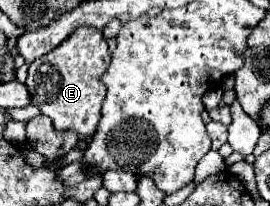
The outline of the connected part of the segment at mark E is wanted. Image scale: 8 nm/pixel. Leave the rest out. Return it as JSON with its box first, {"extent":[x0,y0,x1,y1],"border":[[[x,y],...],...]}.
{"extent":[25,26,111,138],"border":[[[79,26],[55,50],[41,58],[35,58],[29,64],[25,86],[31,94],[31,102],[53,120],[53,126],[57,130],[75,130],[81,138],[93,134],[101,116],[101,102],[107,92],[101,76],[109,68],[109,62],[111,52],[107,48],[103,32],[91,26]]]}

